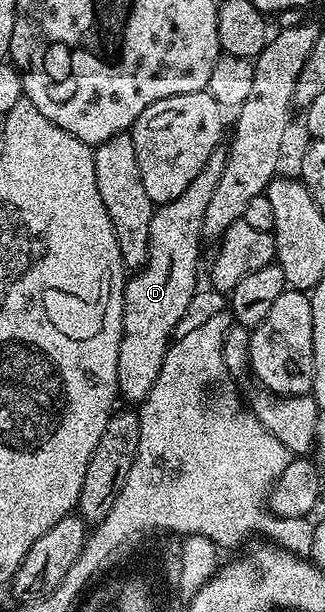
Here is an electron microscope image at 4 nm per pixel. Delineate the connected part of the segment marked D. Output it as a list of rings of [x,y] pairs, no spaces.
[[[226,149],[215,150],[205,168],[197,172],[197,180],[177,200],[156,205],[153,220],[149,220],[149,256],[143,267],[126,279],[123,288],[123,335],[117,352],[117,384],[118,397],[127,401],[124,403],[141,404],[149,396],[153,384],[157,384],[157,372],[161,372],[169,339],[180,329],[179,321],[195,298],[205,208],[209,208],[213,188],[217,188],[217,180],[225,172],[226,159]]]

